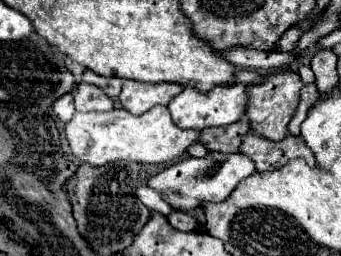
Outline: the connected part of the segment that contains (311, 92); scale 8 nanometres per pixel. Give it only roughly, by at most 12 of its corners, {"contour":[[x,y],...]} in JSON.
{"contour":[[316,83],[302,87],[298,109],[290,121],[290,133],[300,135],[308,109],[318,99]]}

